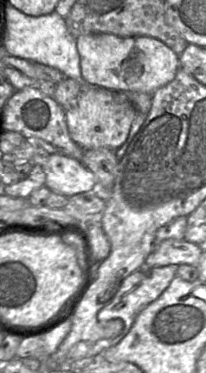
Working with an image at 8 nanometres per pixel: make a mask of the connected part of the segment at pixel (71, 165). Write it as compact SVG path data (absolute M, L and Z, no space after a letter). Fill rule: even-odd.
M62 154L41 155L38 159L45 172L50 191L71 197L96 190L95 175L80 161Z

